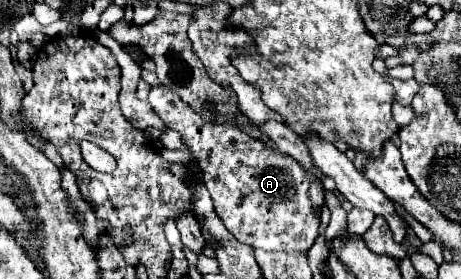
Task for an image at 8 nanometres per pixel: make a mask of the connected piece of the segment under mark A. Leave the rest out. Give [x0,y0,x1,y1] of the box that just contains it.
[148,86,324,252]

